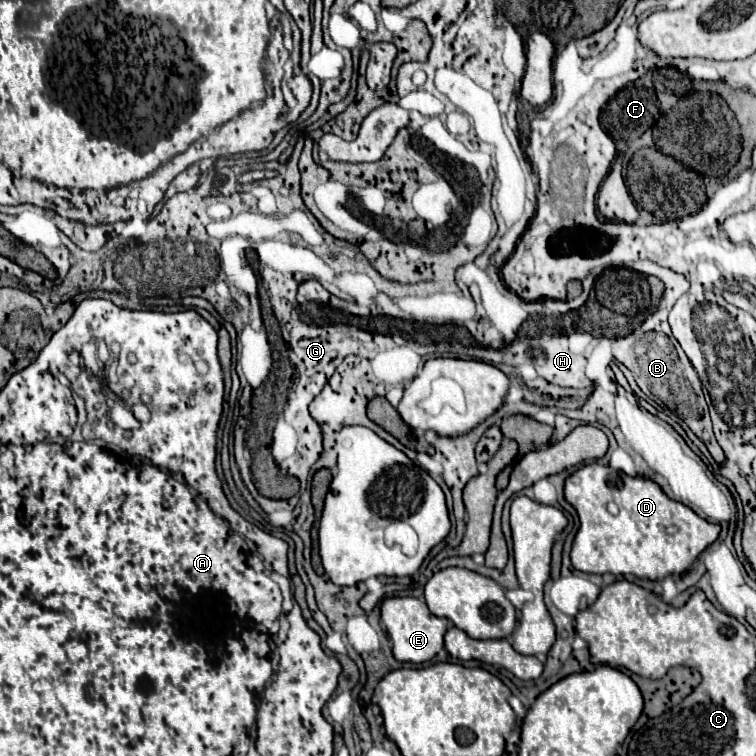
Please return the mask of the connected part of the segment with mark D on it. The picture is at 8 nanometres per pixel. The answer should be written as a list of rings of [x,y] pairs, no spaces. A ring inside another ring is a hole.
[[[598,462],[576,470],[566,480],[564,496],[580,516],[580,530],[570,558],[576,570],[590,574],[610,572],[614,576],[634,574],[638,578],[662,580],[668,574],[686,572],[720,534],[718,524],[710,524],[688,506],[670,500],[656,482],[642,476],[626,476]],[[608,502],[618,504],[620,512],[610,514]],[[668,526],[676,526],[676,532],[668,534]]]

